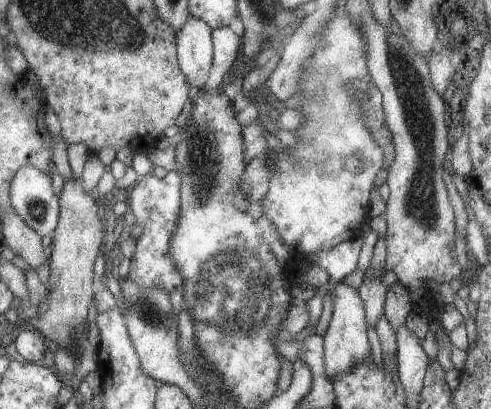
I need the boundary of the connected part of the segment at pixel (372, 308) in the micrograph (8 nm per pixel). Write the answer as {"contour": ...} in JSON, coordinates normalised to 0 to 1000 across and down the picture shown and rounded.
{"contour":[[[774,672],[745,677],[727,704],[729,724],[743,751],[745,800],[760,795],[780,763],[790,702],[778,692],[776,680]]]}

